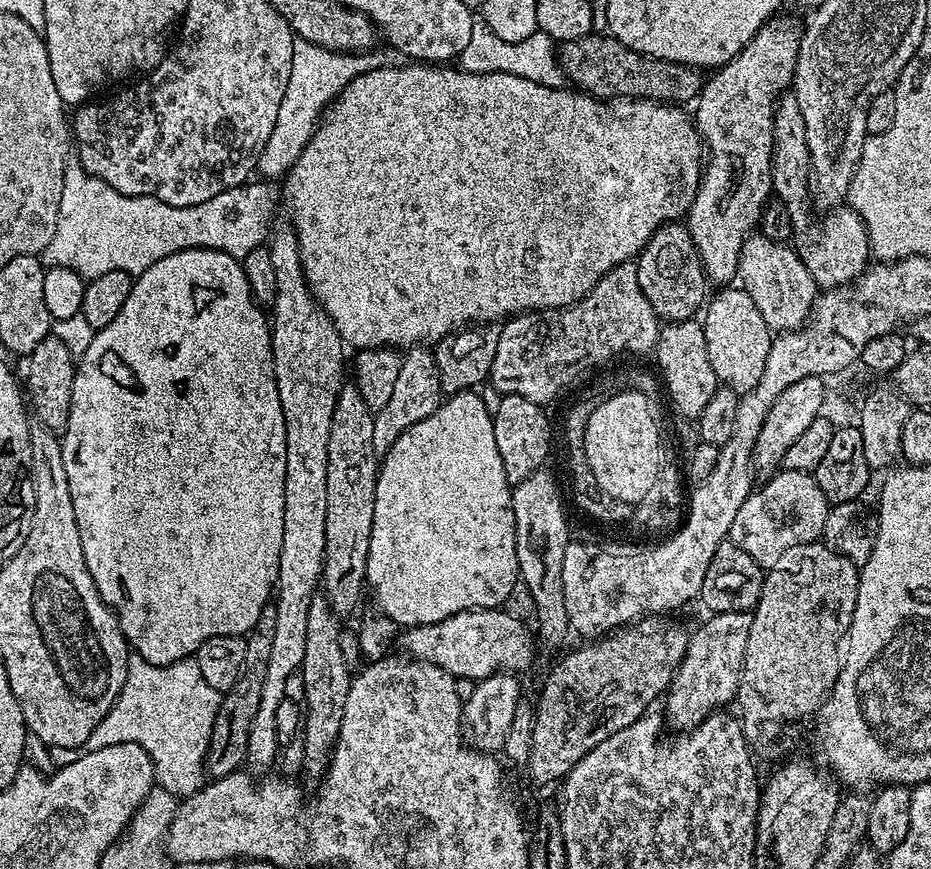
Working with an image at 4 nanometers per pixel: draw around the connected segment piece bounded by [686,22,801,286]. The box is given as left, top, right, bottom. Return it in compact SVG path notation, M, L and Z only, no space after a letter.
M776 22L763 24L758 34L754 34L751 42L735 58L720 65L705 79L700 90L698 103L695 105L697 108L694 111L694 123L706 149L706 163L702 168L700 182L696 185L692 204L688 207L686 223L700 255L705 277L711 283L713 280L716 286L728 286L737 279L744 241L749 239L753 231L751 228L756 228L761 223L761 216L773 195L774 113L777 111L778 101L785 95L784 87L787 89L791 85L796 74L800 37L799 31L779 28Z

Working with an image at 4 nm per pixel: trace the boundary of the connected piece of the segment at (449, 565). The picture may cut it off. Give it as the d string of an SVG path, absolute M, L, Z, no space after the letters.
M479 391L460 392L449 396L441 403L430 418L422 418L394 444L382 458L380 474L376 478L376 497L374 498L374 530L370 530L370 554L368 555L368 578L370 592L376 595L381 604L383 615L388 616L398 626L436 624L459 612L471 612L478 608L500 608L503 600L518 588L520 567L516 553L516 527L512 509L512 488L502 466L502 454L498 454L498 442L494 442L492 412L484 405Z

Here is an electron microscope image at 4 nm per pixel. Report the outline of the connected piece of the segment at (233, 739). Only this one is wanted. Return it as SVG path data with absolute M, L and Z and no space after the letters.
M269 602L259 615L258 622L246 638L246 658L243 659L243 668L238 679L230 691L223 693L219 712L215 716L212 727L211 742L206 766L209 775L214 778L228 776L237 771L246 759L248 734L256 711L258 710L262 686L266 679L269 657L271 655L272 638L276 629L277 608L275 603Z

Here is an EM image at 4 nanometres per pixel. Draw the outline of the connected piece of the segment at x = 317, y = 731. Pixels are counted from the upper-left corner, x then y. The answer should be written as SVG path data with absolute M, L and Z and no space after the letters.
M322 594L314 596L310 602L307 619L306 652L302 671L305 678L305 694L303 703L306 711L303 713L302 736L335 736L342 730L342 718L346 710L346 698L350 694L353 673L348 672L349 660L342 654L340 634L342 631L341 617L335 616L328 599Z

